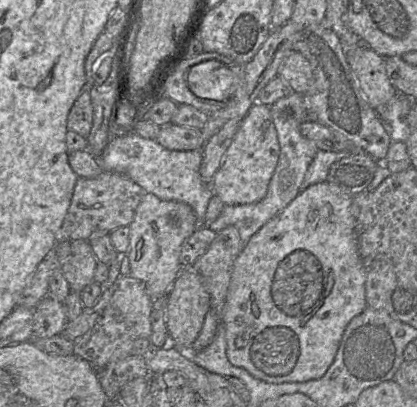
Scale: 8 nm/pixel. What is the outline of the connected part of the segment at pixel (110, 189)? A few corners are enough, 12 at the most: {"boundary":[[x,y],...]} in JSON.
{"boundary":[[103,171],[78,177],[60,229],[69,240],[129,226],[145,191]]}

